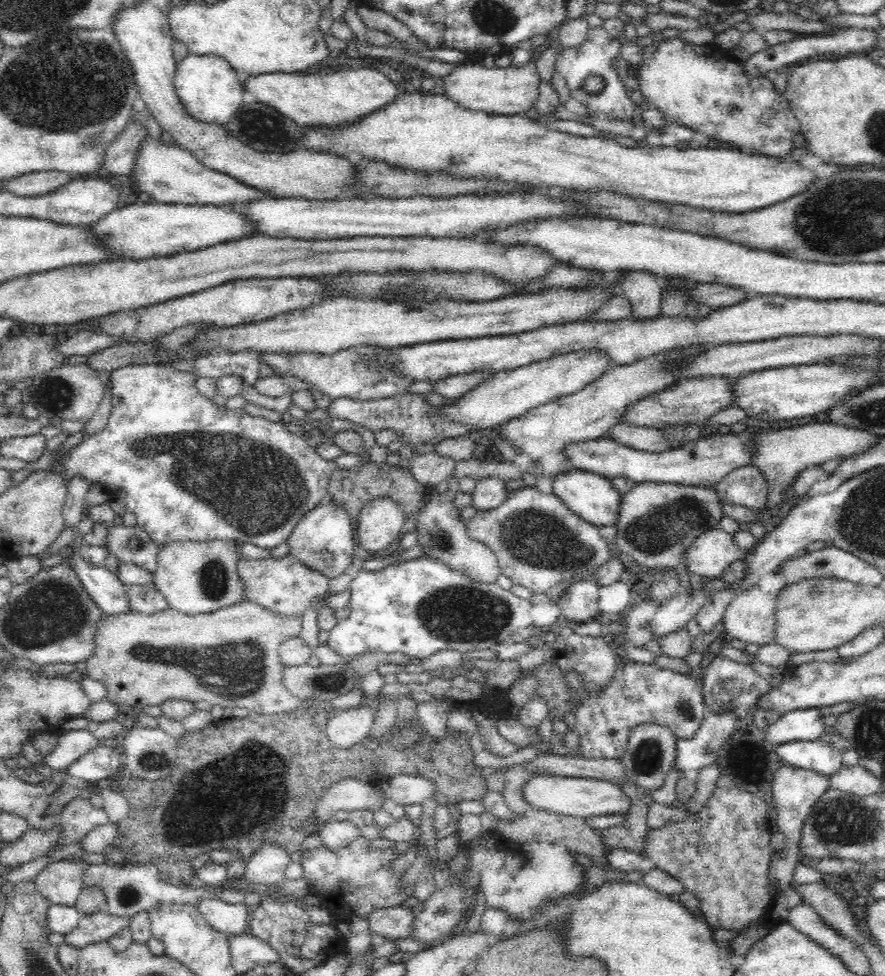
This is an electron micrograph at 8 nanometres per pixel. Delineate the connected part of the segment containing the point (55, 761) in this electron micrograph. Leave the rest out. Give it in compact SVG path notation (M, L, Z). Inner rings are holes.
M88 729L61 732L54 748L47 754L41 754L40 763L46 764L54 772L60 772L98 745L98 739Z

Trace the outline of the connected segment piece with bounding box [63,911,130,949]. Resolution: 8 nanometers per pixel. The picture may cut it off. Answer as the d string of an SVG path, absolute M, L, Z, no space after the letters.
M105 911L84 915L80 918L78 926L63 936L64 944L79 949L102 940L108 941L122 926L129 924L129 916L112 916Z

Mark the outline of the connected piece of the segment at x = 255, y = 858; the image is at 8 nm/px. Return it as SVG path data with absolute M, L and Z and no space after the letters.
M266 843L244 864L242 878L248 883L263 884L267 887L284 880L284 870L290 862L290 852L278 843Z

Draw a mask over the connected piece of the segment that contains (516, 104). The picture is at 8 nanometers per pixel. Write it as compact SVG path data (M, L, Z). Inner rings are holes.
M534 61L521 66L508 65L505 68L486 67L483 63L464 62L457 64L450 73L442 77L442 91L448 99L458 103L460 107L472 111L498 113L499 115L523 114L534 106L538 96L540 77L536 73Z

